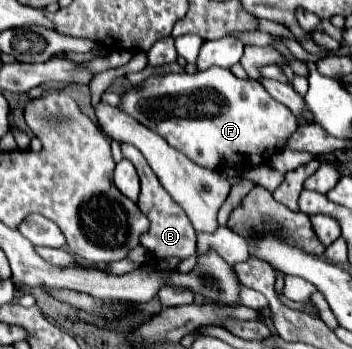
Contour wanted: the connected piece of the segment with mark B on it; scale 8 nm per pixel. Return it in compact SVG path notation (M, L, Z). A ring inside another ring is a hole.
M124 143L122 145L122 153L128 161L132 161L132 165L138 171L140 183L142 183L142 191L138 197L138 207L140 211L148 217L150 221L150 229L146 231L146 235L142 235L140 245L156 259L168 259L168 257L178 257L178 259L186 259L190 255L196 253L196 233L192 229L192 223L188 219L188 215L182 211L182 207L170 197L170 193L160 185L160 181L156 179L154 171L150 169L150 165L146 163L144 155L134 147Z

